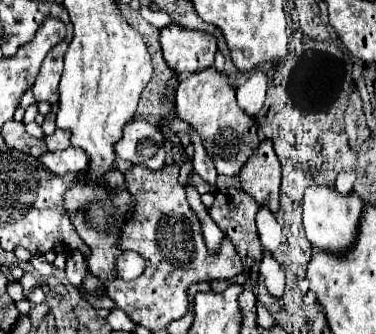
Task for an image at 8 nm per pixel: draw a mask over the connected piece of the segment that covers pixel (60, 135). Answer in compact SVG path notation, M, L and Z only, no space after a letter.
M56 128L56 132L50 136L44 136L44 140L48 144L48 150L64 150L70 146L70 130Z

